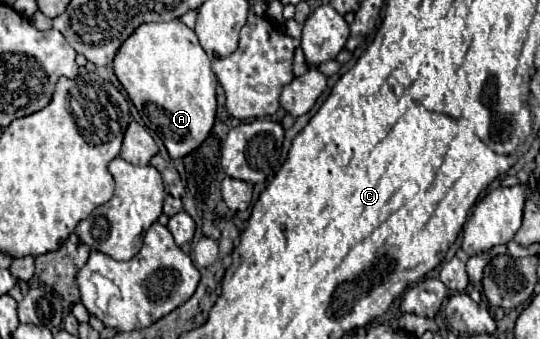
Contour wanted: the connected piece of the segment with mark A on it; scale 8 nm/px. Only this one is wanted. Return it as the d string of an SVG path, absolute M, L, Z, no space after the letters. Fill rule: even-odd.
M180 19L142 23L120 45L112 67L144 125L162 139L172 159L188 155L208 137L216 117L218 81L210 69L210 57L200 47L196 33ZM146 103L154 103L156 111L144 111Z

